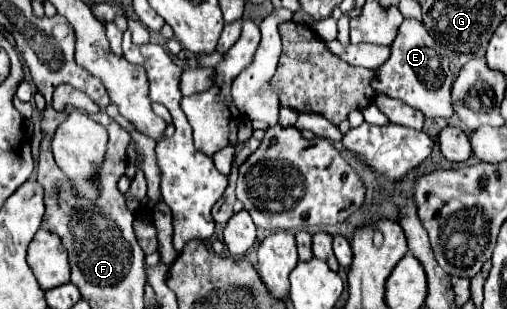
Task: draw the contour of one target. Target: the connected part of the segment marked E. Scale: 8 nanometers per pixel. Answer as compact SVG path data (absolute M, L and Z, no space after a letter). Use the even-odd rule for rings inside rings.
M404 19L390 49L392 49L390 59L376 71L372 87L376 87L378 93L392 95L394 99L408 103L410 107L420 109L430 119L450 117L452 115L450 65L444 59L446 53L436 47L436 41L430 37L424 25L418 19Z

